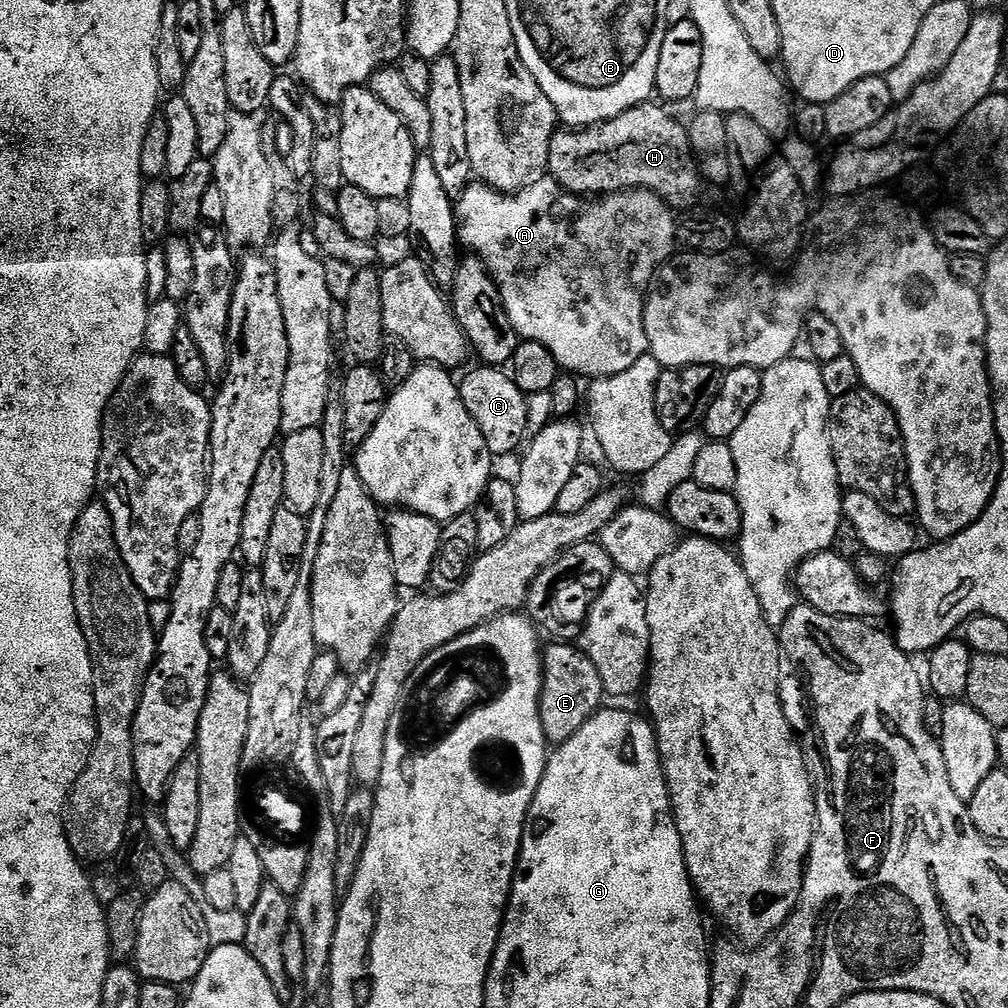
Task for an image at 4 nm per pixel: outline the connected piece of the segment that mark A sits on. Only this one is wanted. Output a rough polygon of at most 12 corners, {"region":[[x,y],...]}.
{"region":[[472,182],[457,241],[521,340],[601,380],[649,355],[659,196]]}

